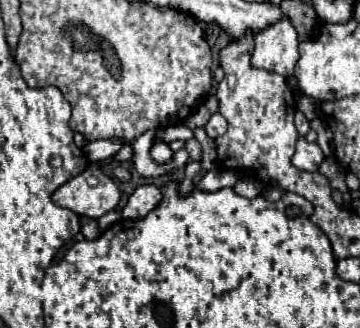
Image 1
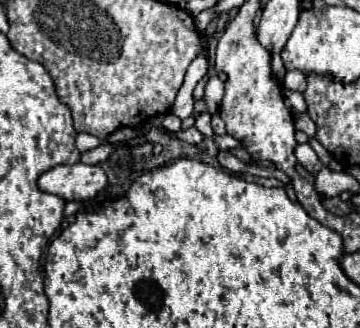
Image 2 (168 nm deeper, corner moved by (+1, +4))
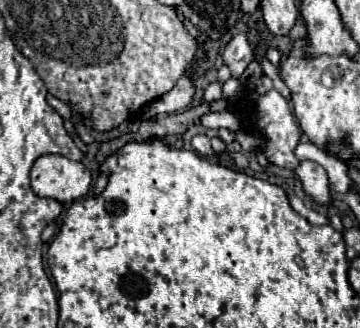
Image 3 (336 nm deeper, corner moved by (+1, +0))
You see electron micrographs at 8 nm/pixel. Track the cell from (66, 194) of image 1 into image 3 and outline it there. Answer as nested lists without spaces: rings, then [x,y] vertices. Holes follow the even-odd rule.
[[[44,154],[34,162],[30,180],[36,196],[74,202],[88,194],[92,176],[80,162],[68,160],[60,154]]]

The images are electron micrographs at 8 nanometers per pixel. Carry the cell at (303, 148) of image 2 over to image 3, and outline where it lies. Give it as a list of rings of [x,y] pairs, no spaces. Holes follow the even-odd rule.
[[[306,160],[306,162],[300,162],[300,166],[294,172],[300,178],[304,192],[312,200],[316,200],[318,204],[326,204],[326,206],[332,204],[328,176],[326,176],[326,170],[320,164]]]

